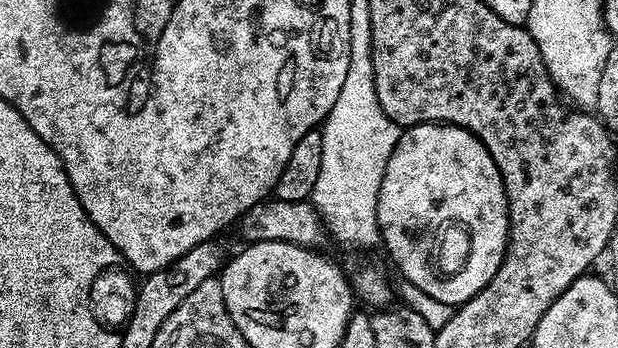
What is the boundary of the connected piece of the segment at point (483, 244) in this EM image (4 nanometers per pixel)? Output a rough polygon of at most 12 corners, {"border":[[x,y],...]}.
{"border":[[451,123],[400,134],[377,201],[402,278],[458,305],[497,273],[507,194]]}

